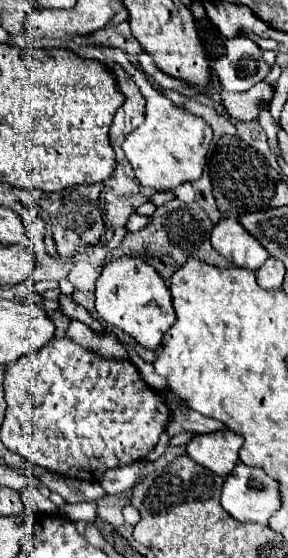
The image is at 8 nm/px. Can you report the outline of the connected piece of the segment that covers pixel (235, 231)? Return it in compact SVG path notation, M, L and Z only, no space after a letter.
M229 216L211 230L213 248L235 266L257 270L267 258L267 250L241 226L239 218Z

